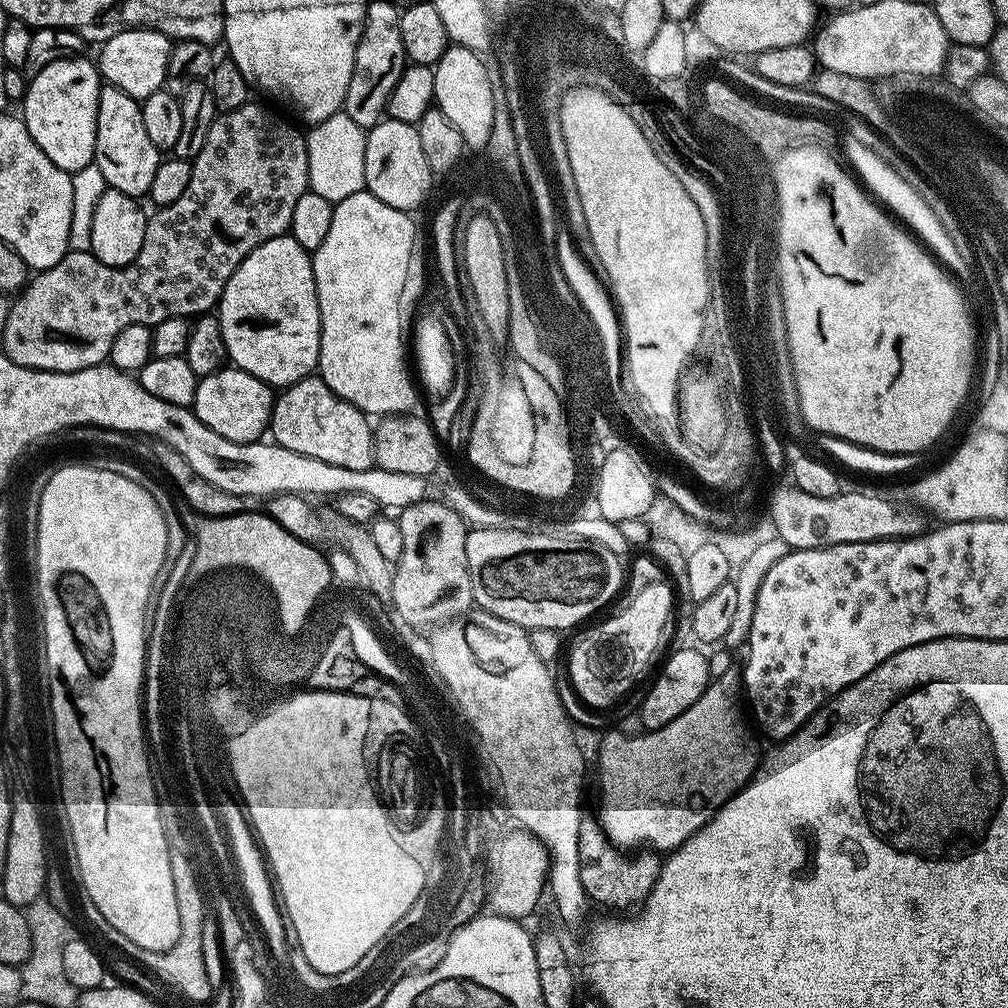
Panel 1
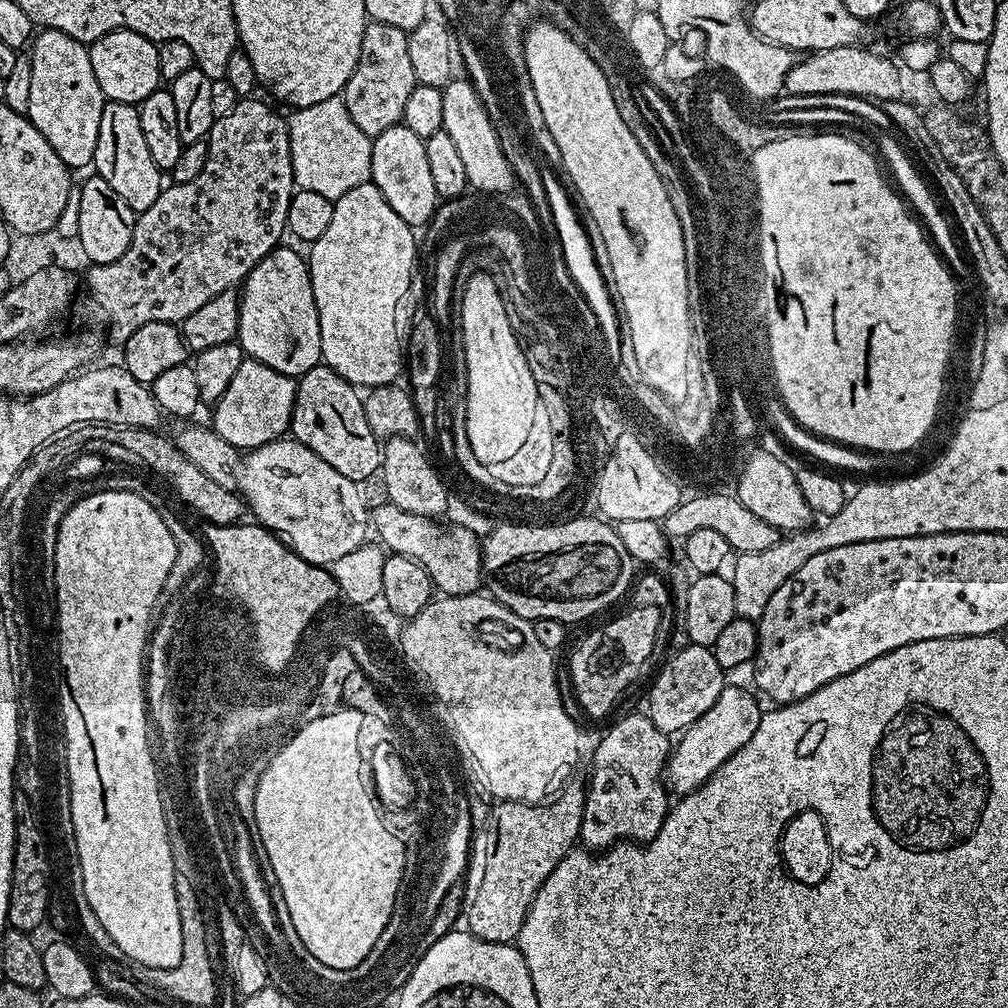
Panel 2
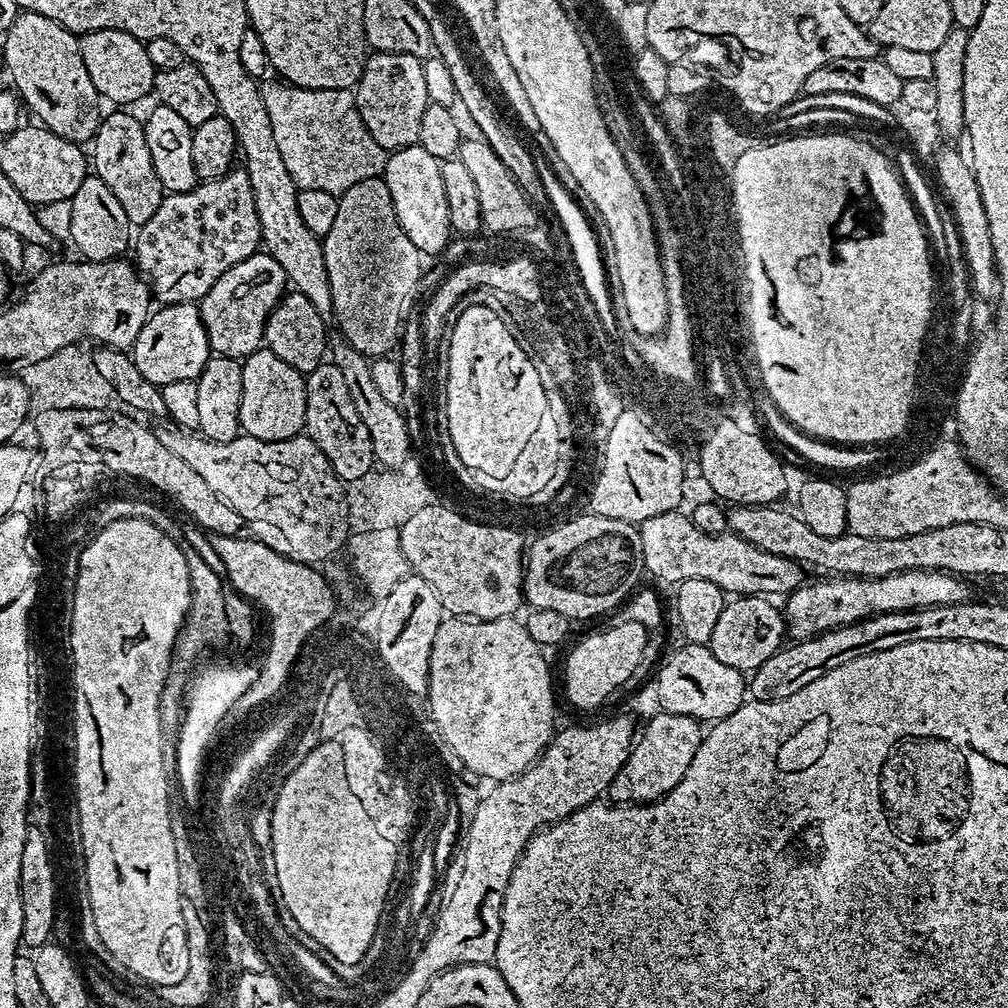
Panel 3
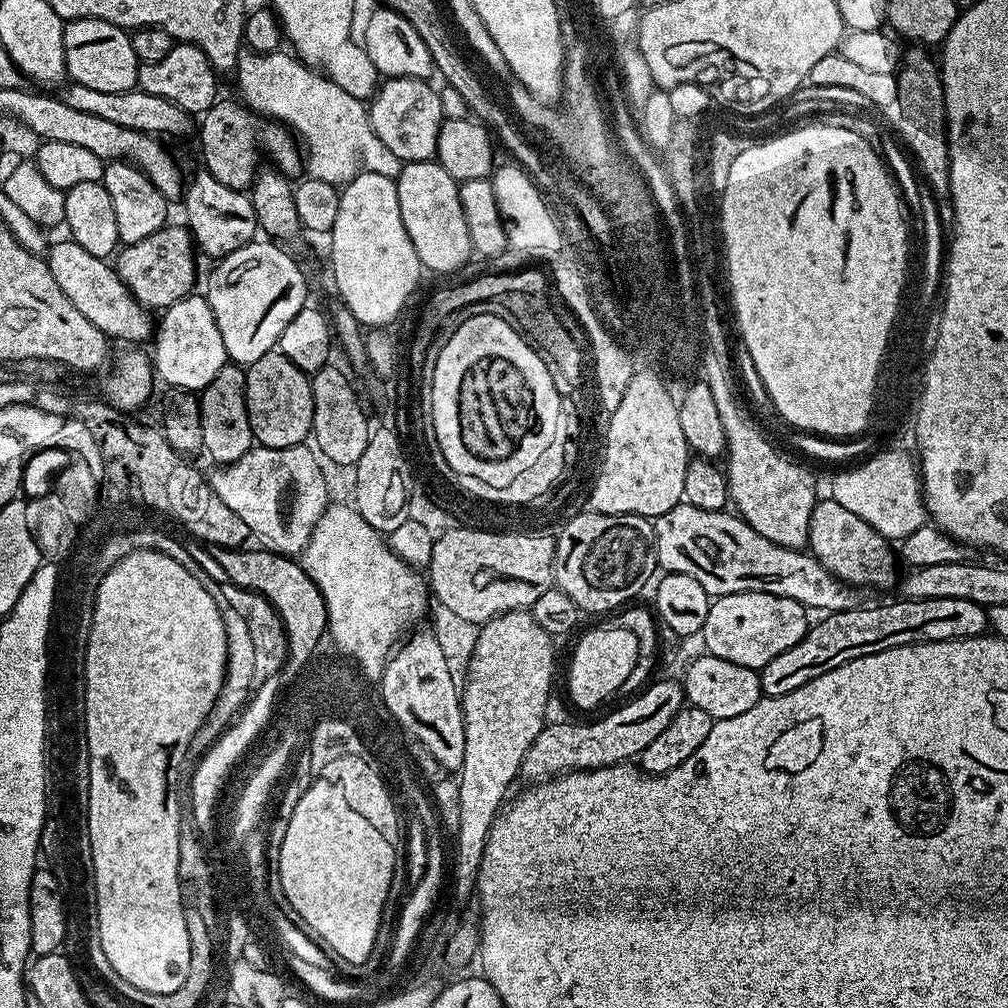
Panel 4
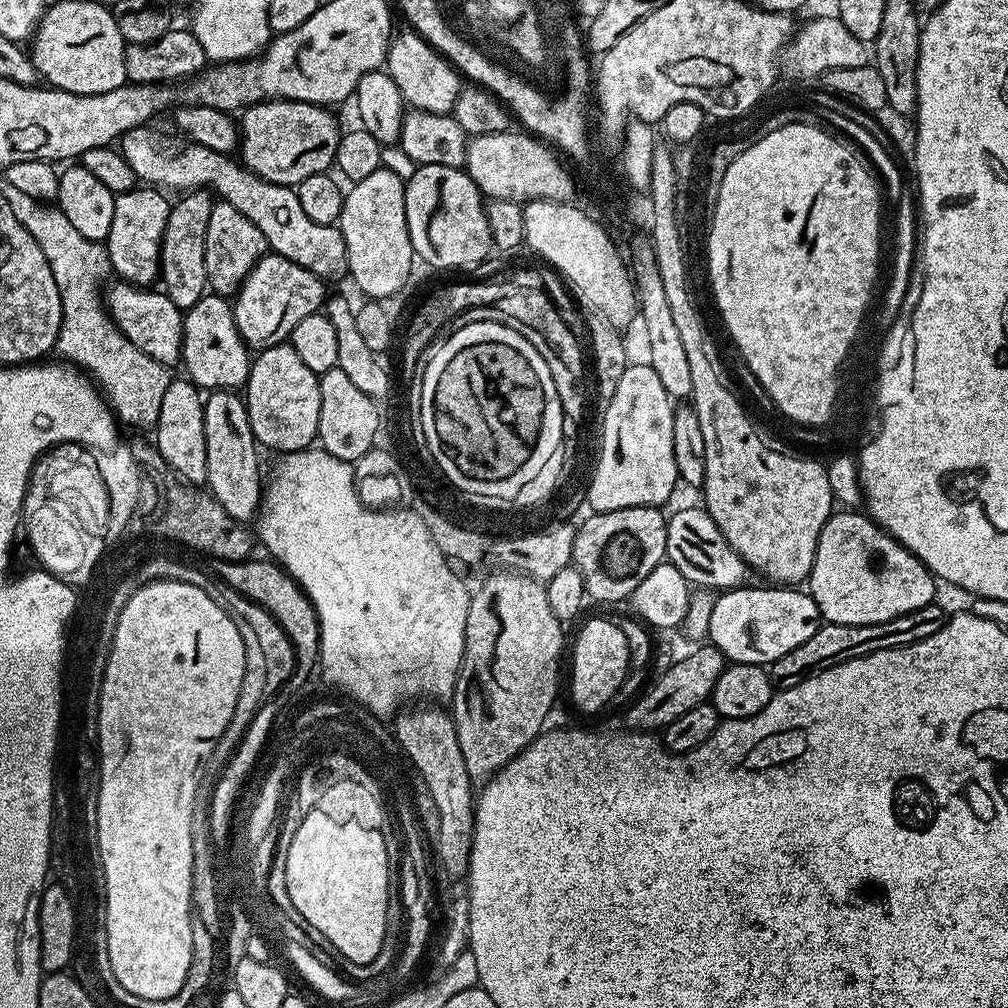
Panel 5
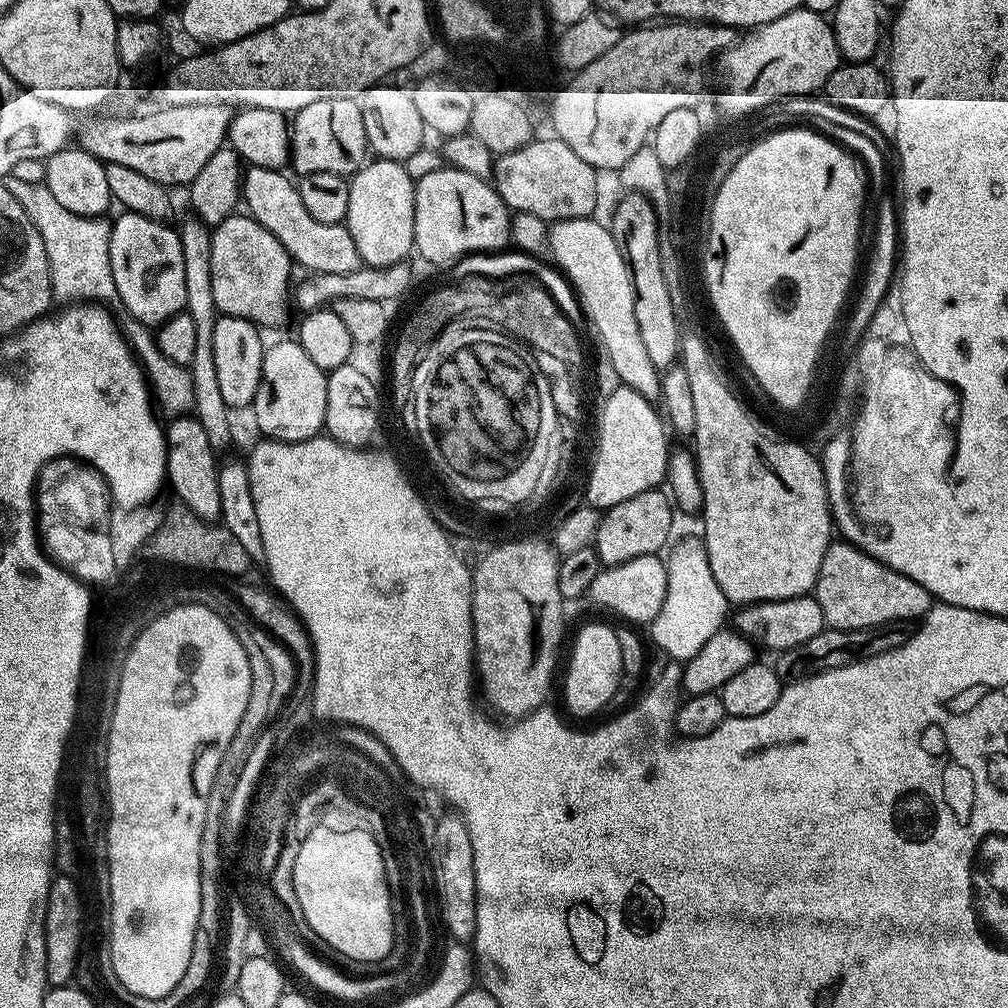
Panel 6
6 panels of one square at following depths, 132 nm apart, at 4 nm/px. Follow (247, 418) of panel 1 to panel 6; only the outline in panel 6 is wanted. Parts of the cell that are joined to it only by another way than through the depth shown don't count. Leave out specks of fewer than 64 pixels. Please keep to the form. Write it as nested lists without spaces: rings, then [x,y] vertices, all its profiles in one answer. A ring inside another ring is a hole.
[[[295,339],[269,343],[264,350],[262,378],[258,382],[251,415],[256,415],[256,424],[267,439],[284,440],[288,444],[309,440],[324,426],[327,385],[326,373],[314,366],[314,361]]]

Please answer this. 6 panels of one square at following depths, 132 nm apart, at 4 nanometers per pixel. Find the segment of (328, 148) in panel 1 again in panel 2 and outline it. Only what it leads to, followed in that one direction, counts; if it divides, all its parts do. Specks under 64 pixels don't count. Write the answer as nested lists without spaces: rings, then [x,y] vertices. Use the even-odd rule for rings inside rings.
[[[340,96],[295,109],[291,114],[287,122],[292,178],[297,189],[314,190],[335,202],[354,190],[354,186],[371,181],[373,137],[354,126],[354,118],[350,118],[350,110],[346,110]]]

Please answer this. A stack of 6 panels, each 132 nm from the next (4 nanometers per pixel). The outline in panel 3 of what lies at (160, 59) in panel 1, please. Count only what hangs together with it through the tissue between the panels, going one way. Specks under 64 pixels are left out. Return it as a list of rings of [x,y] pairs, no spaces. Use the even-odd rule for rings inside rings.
[[[94,30],[83,33],[79,37],[82,50],[82,62],[86,62],[86,74],[90,74],[90,82],[94,82],[97,93],[108,100],[113,100],[116,106],[132,106],[135,100],[140,100],[144,95],[153,91],[156,83],[158,69],[150,62],[150,54],[144,49],[145,41],[134,38],[122,30]]]

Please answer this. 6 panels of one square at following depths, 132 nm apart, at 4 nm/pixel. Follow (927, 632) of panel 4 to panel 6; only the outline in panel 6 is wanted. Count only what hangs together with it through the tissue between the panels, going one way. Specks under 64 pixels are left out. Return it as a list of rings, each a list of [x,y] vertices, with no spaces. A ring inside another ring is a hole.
[[[895,620],[862,630],[825,627],[824,631],[814,634],[814,638],[810,638],[810,642],[802,642],[802,646],[794,646],[790,650],[779,653],[775,657],[774,667],[782,682],[807,680],[809,676],[819,672],[850,666],[854,662],[862,662],[866,658],[886,654],[886,650],[894,650],[905,642],[910,642],[916,629],[917,625],[911,620]]]

